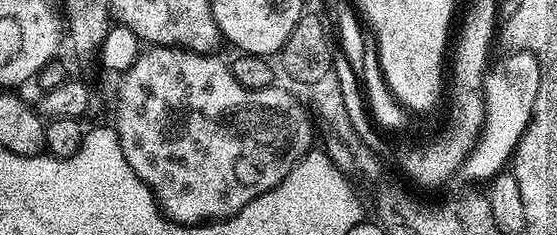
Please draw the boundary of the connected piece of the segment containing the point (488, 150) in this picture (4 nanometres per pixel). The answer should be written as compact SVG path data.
M530 51L509 52L508 57L500 60L495 66L494 64L487 70L485 77L485 121L482 123L481 133L478 135L478 141L472 148L461 165L458 174L462 178L470 182L488 181L503 170L507 163L511 160L515 148L518 147L519 141L523 137L530 124L531 117L534 115L536 96L540 89L540 73L539 61Z

